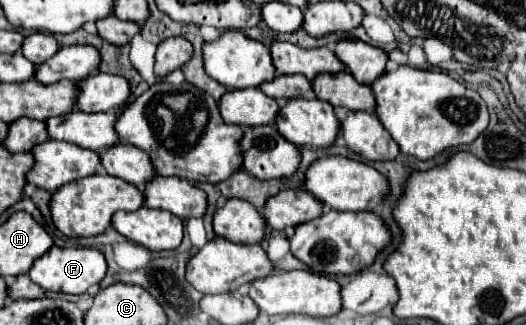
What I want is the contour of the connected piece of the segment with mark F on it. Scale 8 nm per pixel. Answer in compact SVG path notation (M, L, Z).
M52 246L42 258L34 262L30 268L30 278L36 282L40 288L50 290L50 292L62 292L62 294L84 294L92 286L98 286L102 278L106 276L106 258L100 250L96 248L58 248Z

